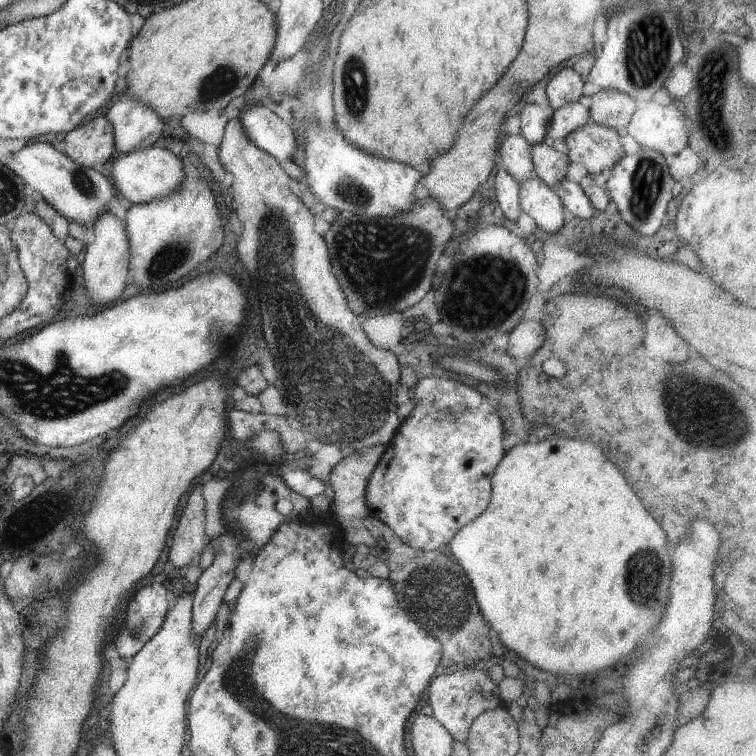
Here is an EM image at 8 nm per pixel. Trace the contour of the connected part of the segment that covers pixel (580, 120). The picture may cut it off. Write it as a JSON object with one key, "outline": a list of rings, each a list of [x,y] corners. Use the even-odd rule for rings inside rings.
{"outline":[[[579,101],[563,104],[561,108],[552,110],[549,124],[545,128],[546,136],[549,136],[552,140],[564,142],[563,138],[569,132],[573,132],[575,128],[583,126],[588,120],[588,106],[582,105]]]}

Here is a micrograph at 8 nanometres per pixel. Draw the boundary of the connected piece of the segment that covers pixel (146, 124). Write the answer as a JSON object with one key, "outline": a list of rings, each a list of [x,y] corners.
{"outline":[[[129,94],[119,96],[104,115],[113,128],[114,149],[120,154],[147,148],[162,135],[164,121],[157,112]]]}

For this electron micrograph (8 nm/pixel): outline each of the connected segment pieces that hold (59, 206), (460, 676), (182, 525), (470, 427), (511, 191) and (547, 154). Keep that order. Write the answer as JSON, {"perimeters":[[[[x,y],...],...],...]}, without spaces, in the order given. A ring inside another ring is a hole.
{"perimeters":[[[[27,141],[17,152],[9,154],[10,169],[28,184],[32,190],[39,192],[43,200],[65,216],[68,222],[75,222],[80,226],[92,223],[103,214],[109,212],[111,201],[116,199],[117,190],[103,174],[92,168],[85,168],[69,156],[55,150],[51,144],[45,142]]],[[[479,665],[457,666],[453,672],[437,673],[425,688],[427,704],[431,708],[431,716],[449,732],[454,740],[465,744],[467,730],[473,719],[485,710],[493,710],[503,701],[498,693],[498,686],[489,678],[487,672],[479,669]]],[[[193,488],[189,500],[177,520],[177,528],[173,530],[172,542],[168,548],[167,558],[180,573],[187,564],[197,560],[201,550],[209,543],[210,538],[205,534],[205,512],[203,511],[203,496],[201,488]]],[[[423,378],[411,390],[412,401],[415,406],[409,415],[397,425],[391,442],[386,445],[385,452],[381,454],[381,458],[369,476],[367,486],[365,486],[365,508],[369,512],[369,517],[375,518],[391,528],[399,541],[411,546],[411,548],[429,552],[439,548],[442,544],[447,545],[460,528],[476,519],[485,510],[490,499],[490,480],[494,468],[499,464],[504,453],[504,449],[501,447],[501,436],[503,436],[504,428],[497,412],[495,412],[495,406],[483,394],[479,394],[475,389],[469,388],[461,382],[446,378]]],[[[500,168],[495,169],[488,185],[495,192],[495,200],[502,214],[510,222],[515,222],[520,211],[517,196],[520,184],[504,168]]],[[[545,143],[533,144],[529,152],[535,177],[552,188],[555,188],[561,180],[565,180],[566,168],[570,163],[566,154]]]]}

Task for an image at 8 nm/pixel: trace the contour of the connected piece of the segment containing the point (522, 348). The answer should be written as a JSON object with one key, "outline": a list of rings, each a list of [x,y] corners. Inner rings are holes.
{"outline":[[[526,316],[508,334],[505,352],[513,358],[530,358],[531,352],[541,346],[545,336],[544,328],[536,316]]]}

